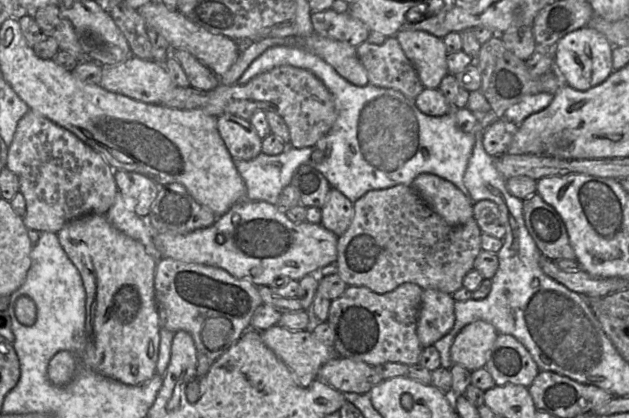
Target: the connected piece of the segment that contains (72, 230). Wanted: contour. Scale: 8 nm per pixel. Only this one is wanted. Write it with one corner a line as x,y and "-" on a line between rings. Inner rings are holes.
89,214
68,222
58,233
61,247
79,271
86,292
86,348
81,358
69,351
57,352
49,361
47,376
55,386
68,384
80,364
110,379
138,386
156,374
160,343
160,318
155,298
155,270
158,263
138,241
115,228
106,215

